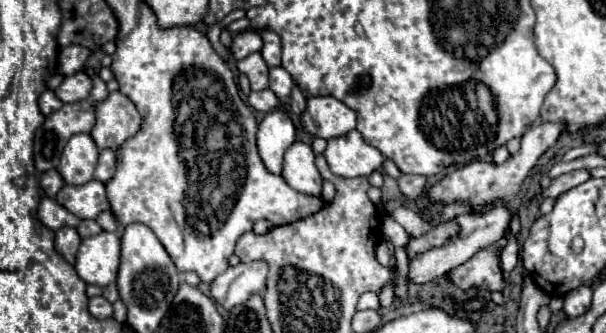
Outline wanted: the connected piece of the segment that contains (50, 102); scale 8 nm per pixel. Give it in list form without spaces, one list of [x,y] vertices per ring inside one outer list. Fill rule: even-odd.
[[[44,91],[44,93],[40,95],[40,99],[38,99],[38,105],[40,105],[40,111],[42,111],[44,115],[48,115],[48,113],[60,109],[64,103],[54,95],[54,91]]]

